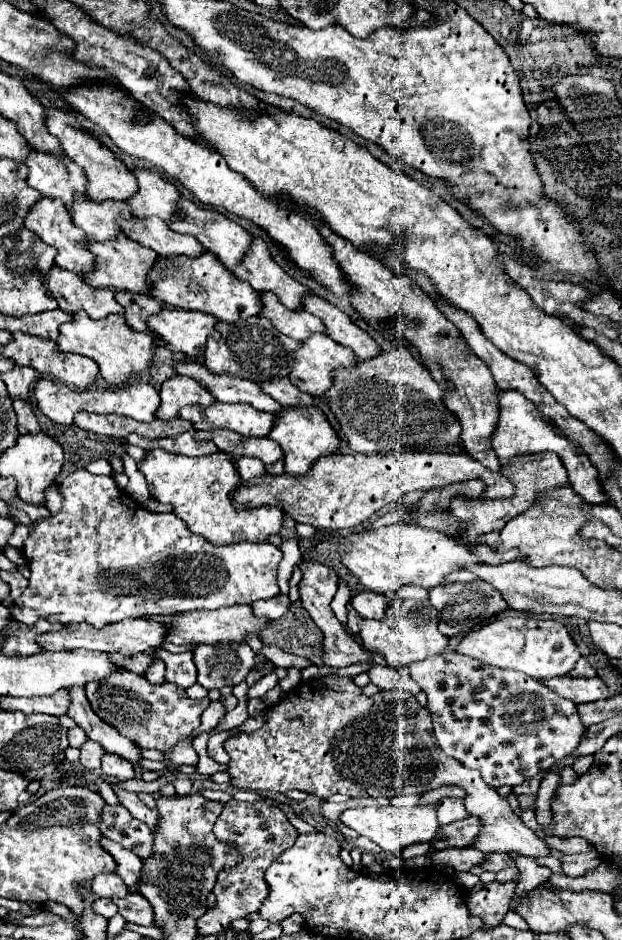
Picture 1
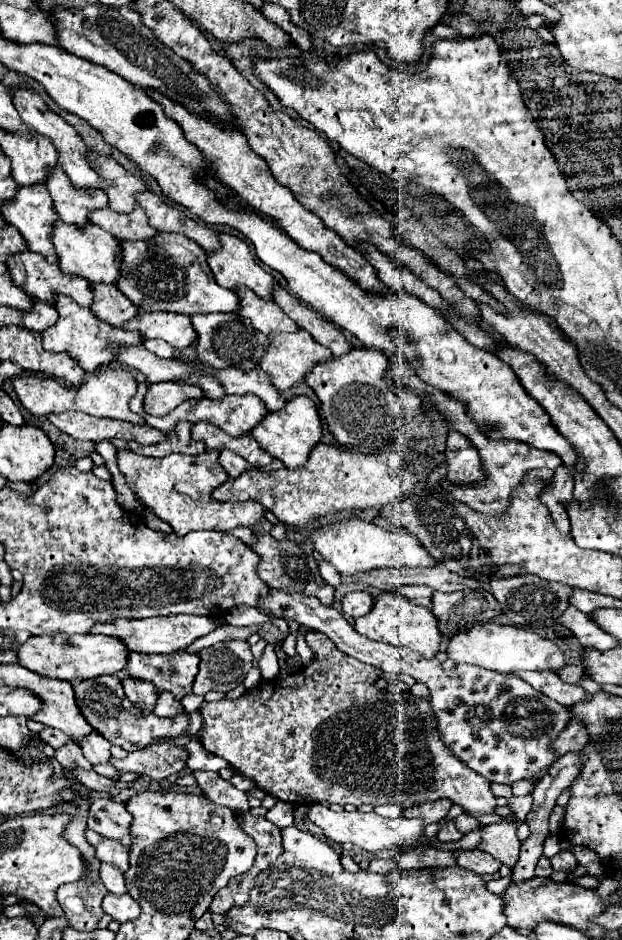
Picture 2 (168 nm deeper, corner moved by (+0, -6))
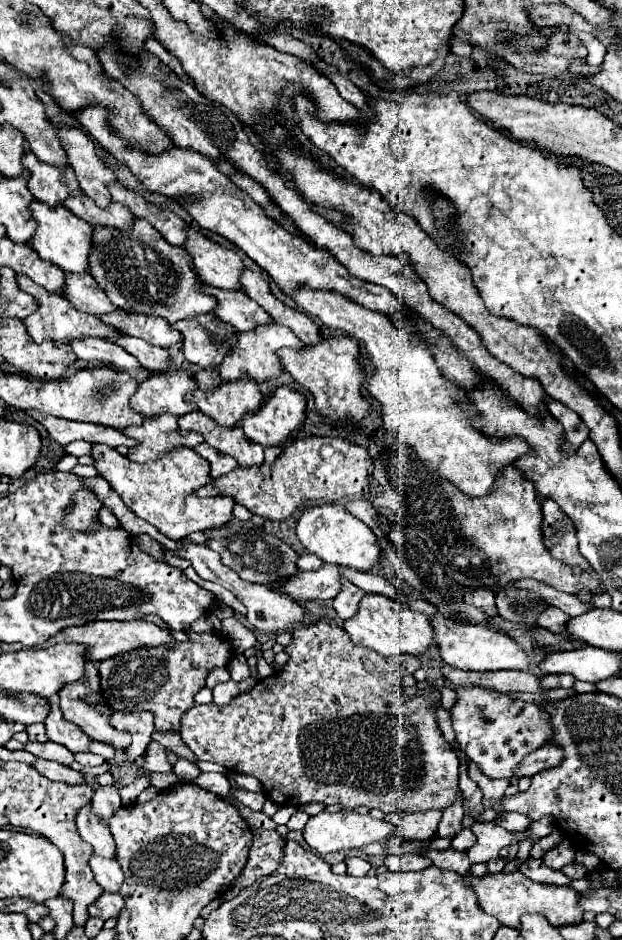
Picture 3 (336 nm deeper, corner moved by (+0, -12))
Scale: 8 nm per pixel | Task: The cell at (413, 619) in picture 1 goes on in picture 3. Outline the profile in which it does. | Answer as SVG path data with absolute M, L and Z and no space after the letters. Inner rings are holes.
M365 594L359 602L357 614L349 618L343 624L343 628L347 630L355 646L371 648L383 656L397 656L397 654L419 656L425 654L429 644L433 642L433 628L425 614L409 610L403 602L379 594Z

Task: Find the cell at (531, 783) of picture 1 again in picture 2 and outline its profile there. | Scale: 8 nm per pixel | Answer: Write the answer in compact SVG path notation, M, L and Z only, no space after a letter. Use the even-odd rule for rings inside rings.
M511 796L509 800L507 800L507 806L515 812L515 818L517 820L525 820L525 816L527 816L527 812L529 812L529 808L531 808L531 796L523 796L523 798L515 798L515 796Z

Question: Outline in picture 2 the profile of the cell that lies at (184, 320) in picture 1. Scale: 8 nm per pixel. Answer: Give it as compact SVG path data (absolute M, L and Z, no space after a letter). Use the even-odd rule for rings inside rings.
M145 312L129 320L129 324L125 324L125 330L137 330L145 338L161 338L169 342L175 350L183 350L197 340L191 318L185 314Z

